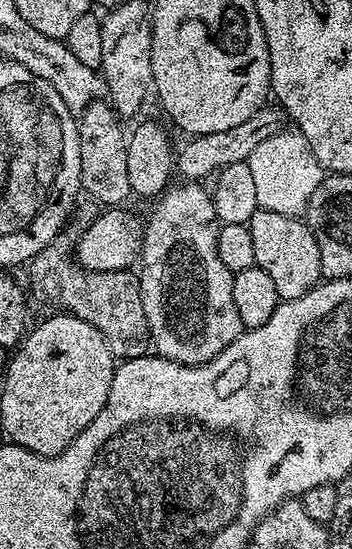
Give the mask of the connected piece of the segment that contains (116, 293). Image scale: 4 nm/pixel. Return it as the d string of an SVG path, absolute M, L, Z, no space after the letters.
M91 199L77 200L72 216L68 218L63 229L56 238L38 255L32 258L28 269L27 284L44 301L57 305L57 310L90 323L90 327L98 327L102 331L102 339L110 347L113 357L127 359L143 357L149 352L150 338L148 335L148 320L142 307L142 291L140 278L135 272L95 273L80 266L74 254L76 245L82 239L86 227L94 223L101 213L101 206Z

